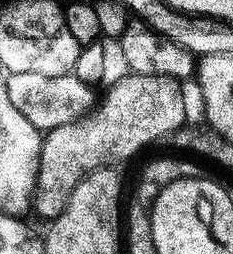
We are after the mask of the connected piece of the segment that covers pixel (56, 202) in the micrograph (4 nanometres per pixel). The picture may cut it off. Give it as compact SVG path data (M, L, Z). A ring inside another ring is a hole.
M130 73L124 74L124 79L119 79L115 84L112 85L111 88L107 91L107 96L100 98L98 102L94 104L92 110L88 111L86 114L80 116L79 119L73 120L69 125L61 125L57 129L53 129L52 131L46 132L43 135L43 149L41 154L39 155L39 177L37 180L37 211L39 207L39 211L41 214L45 215L46 220L56 219L59 214L65 209L65 205L69 201L69 197L73 193L73 189L77 186L77 184L85 178L89 173L93 173L97 169L101 169L102 167L115 167L116 165L120 165L119 163L123 163L126 159L131 159L135 154L138 153L142 147L147 147L150 143L155 143L158 141L166 140L167 135L171 131L176 131L178 127L184 126L185 120L183 119L187 115L187 103L183 100L183 91L178 82L174 79L168 79L165 75L132 75Z

